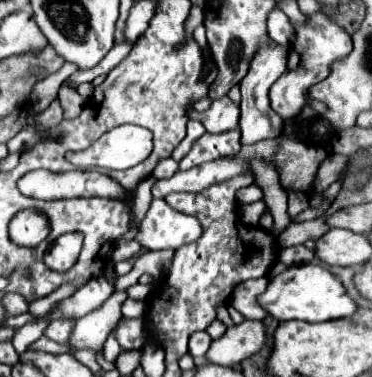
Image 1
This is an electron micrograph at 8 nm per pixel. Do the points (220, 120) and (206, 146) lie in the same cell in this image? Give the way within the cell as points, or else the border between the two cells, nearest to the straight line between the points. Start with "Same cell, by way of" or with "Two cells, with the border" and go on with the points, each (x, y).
Two cells, with the border (206, 132), (218, 135), (227, 134), (227, 131), (239, 130)

